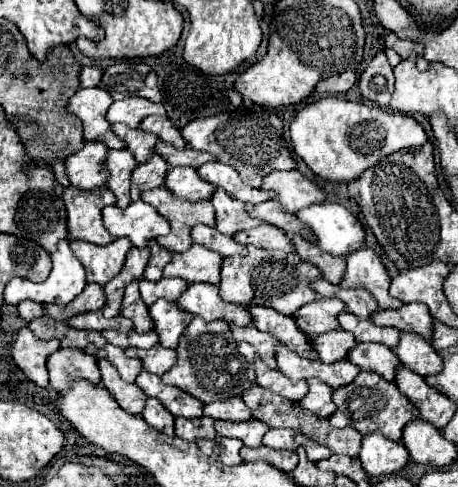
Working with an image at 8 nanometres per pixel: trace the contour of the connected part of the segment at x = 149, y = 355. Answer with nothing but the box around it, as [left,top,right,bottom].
[125,345,177,375]

